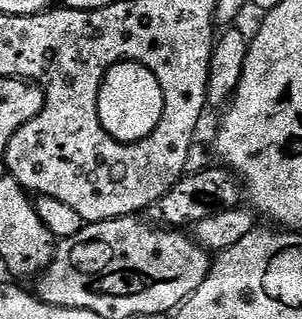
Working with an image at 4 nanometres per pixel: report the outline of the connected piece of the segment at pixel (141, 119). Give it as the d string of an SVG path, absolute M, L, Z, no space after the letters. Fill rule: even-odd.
M135 61L118 62L106 73L98 92L101 126L113 139L124 145L139 142L156 130L164 112L164 92L156 74Z

